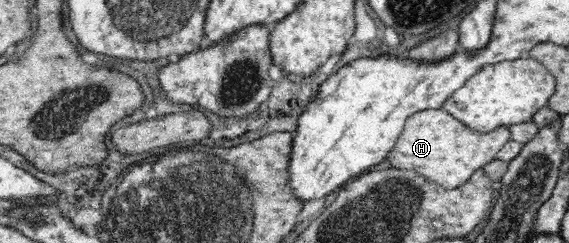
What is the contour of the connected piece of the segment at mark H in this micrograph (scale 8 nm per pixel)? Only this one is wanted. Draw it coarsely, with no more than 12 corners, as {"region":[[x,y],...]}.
{"region":[[442,108],[404,121],[386,159],[443,187],[495,159],[508,126],[480,132]]}

